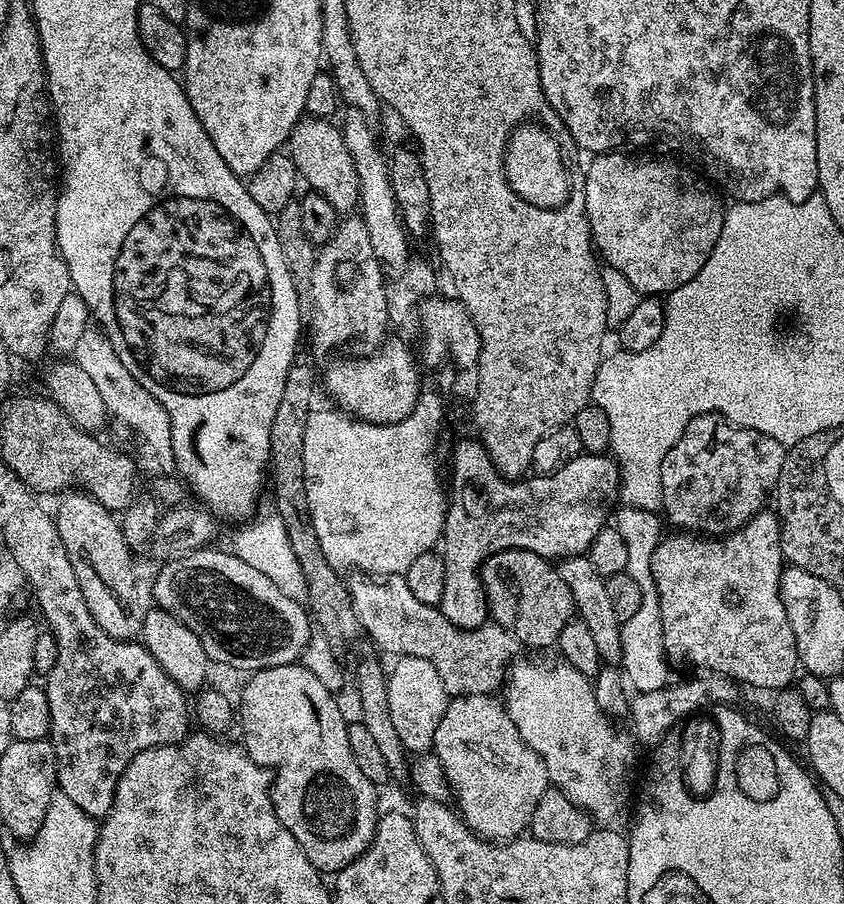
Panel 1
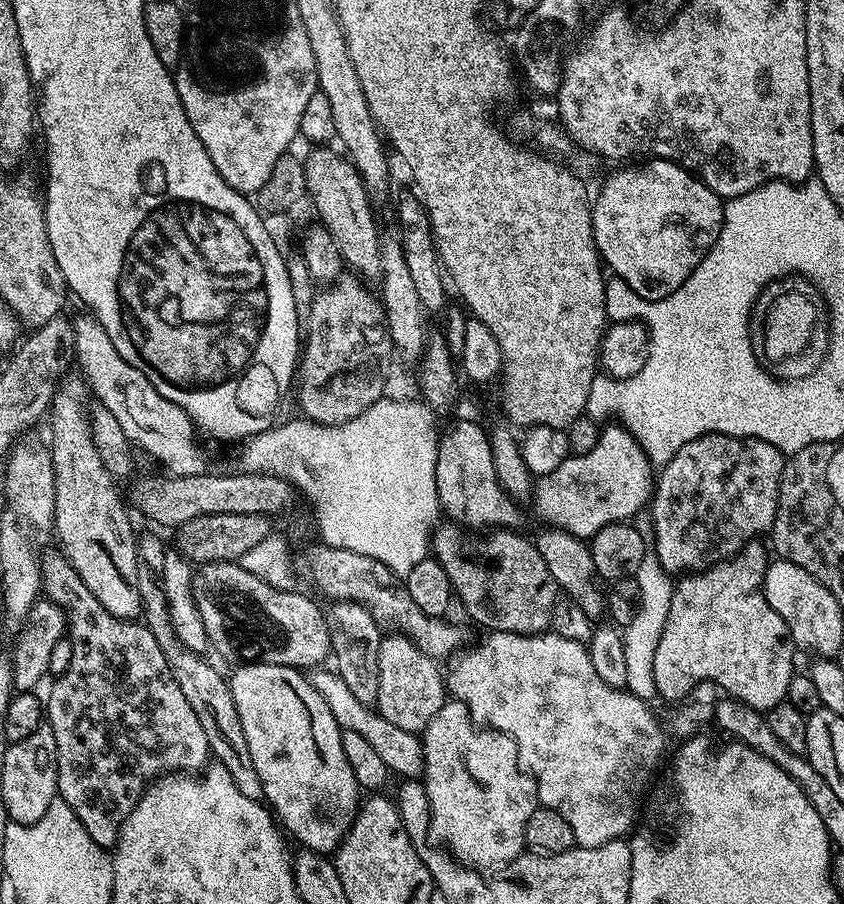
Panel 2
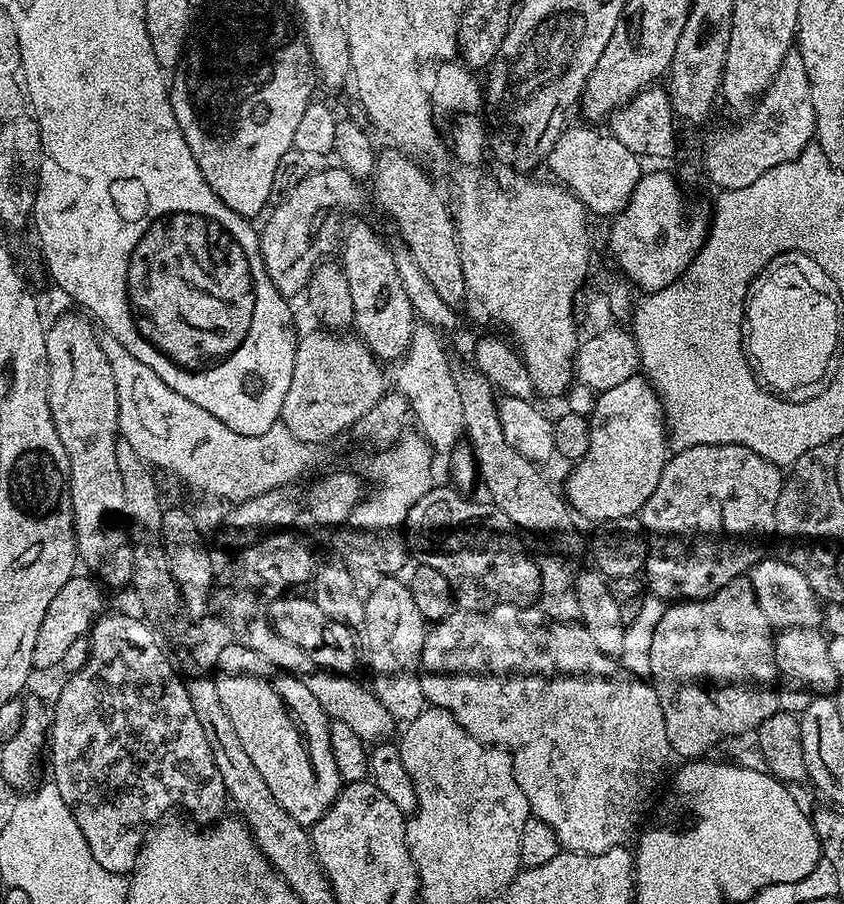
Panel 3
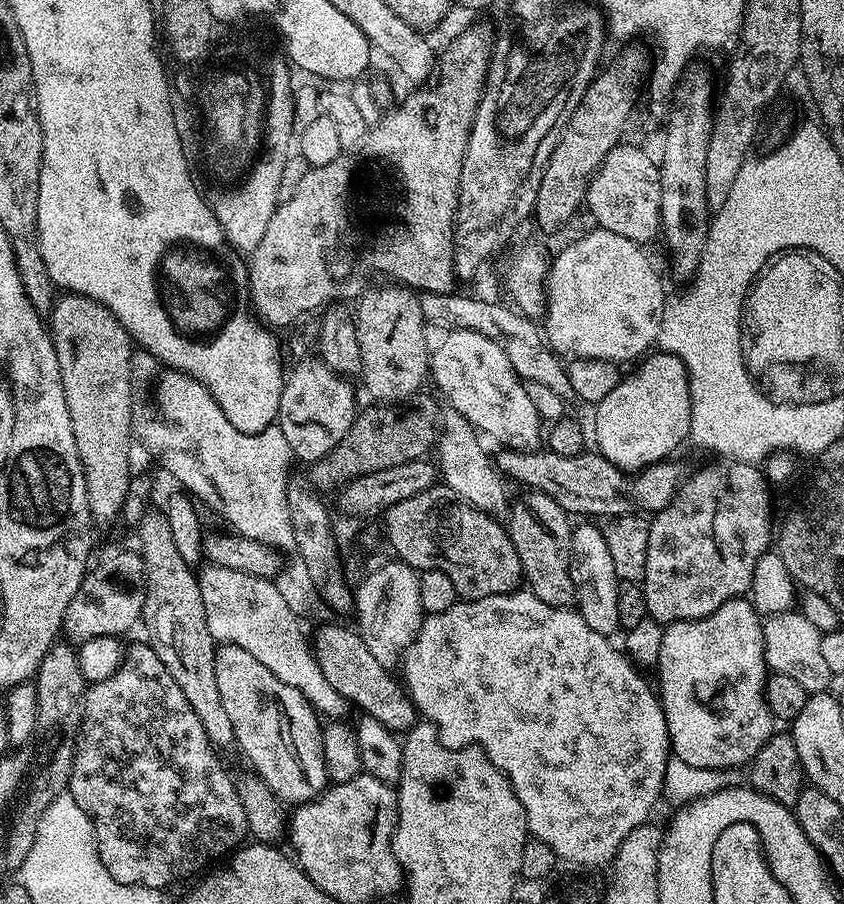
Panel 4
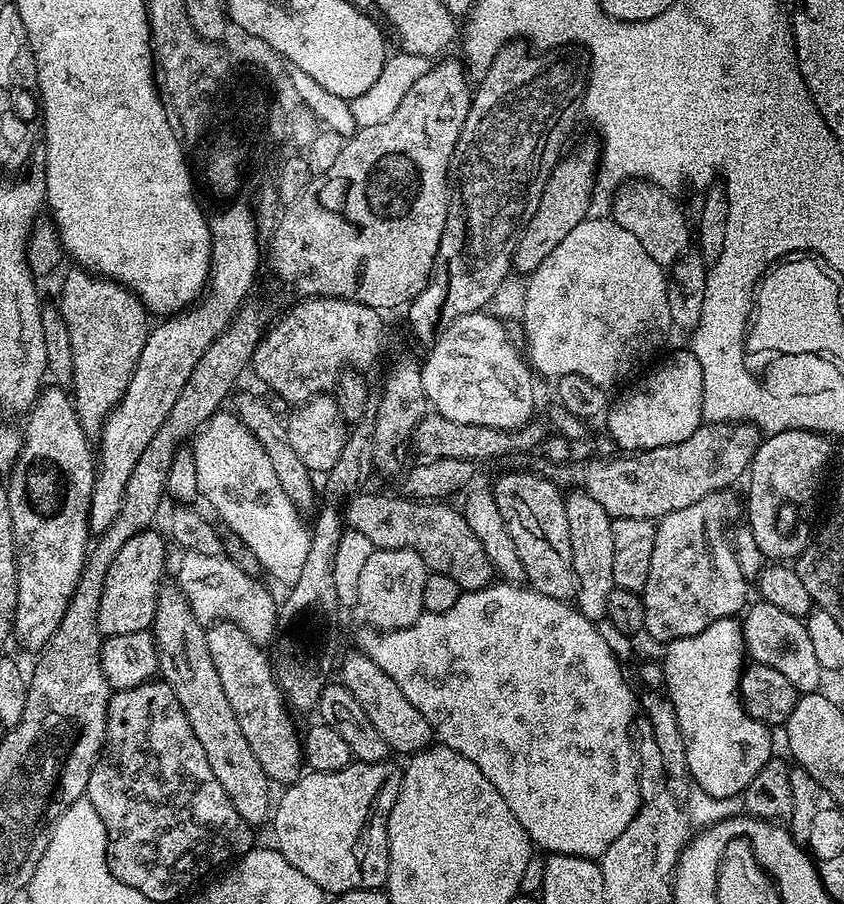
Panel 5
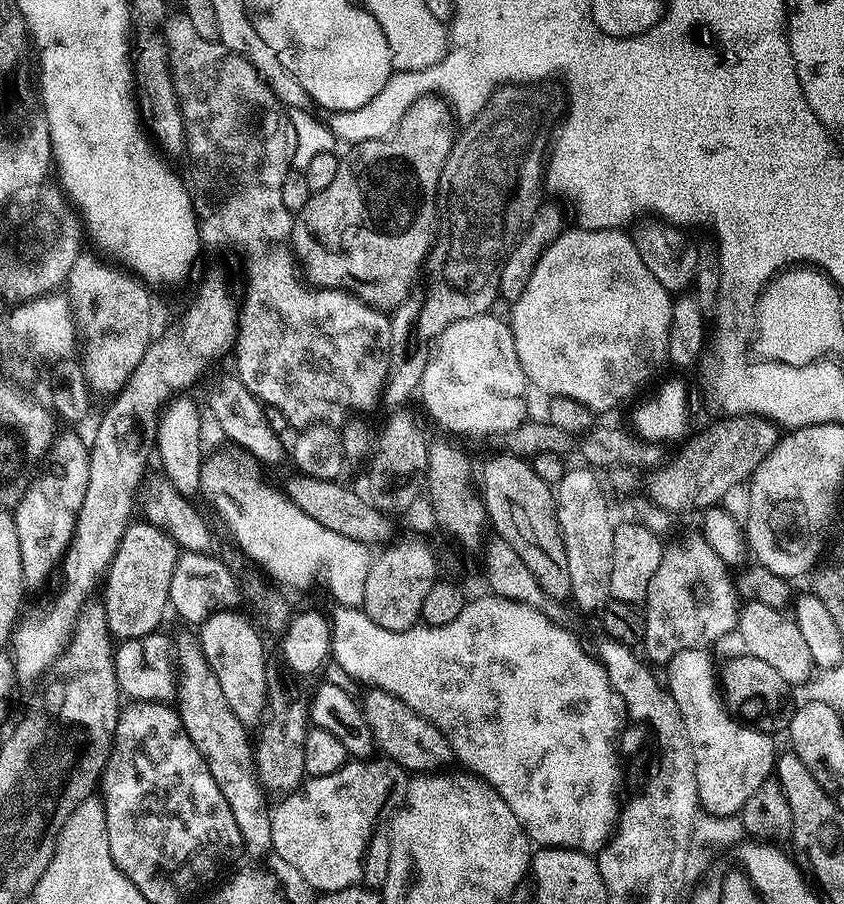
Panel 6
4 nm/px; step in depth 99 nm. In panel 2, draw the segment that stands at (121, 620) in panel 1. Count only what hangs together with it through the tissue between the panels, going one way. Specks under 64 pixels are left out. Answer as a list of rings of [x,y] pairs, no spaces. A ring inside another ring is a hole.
[[[68,374],[61,379],[54,398],[52,399],[52,407],[50,409],[50,420],[52,416],[52,440],[50,439],[50,451],[52,454],[52,465],[56,474],[56,523],[54,525],[55,539],[60,539],[58,545],[59,551],[65,558],[72,563],[74,570],[78,574],[78,578],[82,578],[82,582],[86,582],[86,590],[90,590],[90,594],[94,594],[94,598],[98,598],[98,602],[102,602],[102,606],[106,606],[106,610],[110,610],[110,614],[114,614],[119,620],[136,620],[141,615],[142,605],[140,603],[140,595],[138,594],[138,558],[136,557],[137,533],[132,533],[132,520],[128,517],[128,512],[124,509],[124,500],[120,497],[117,481],[106,470],[106,466],[102,466],[102,458],[98,456],[98,446],[94,444],[92,437],[92,422],[90,419],[90,387],[83,375]]]

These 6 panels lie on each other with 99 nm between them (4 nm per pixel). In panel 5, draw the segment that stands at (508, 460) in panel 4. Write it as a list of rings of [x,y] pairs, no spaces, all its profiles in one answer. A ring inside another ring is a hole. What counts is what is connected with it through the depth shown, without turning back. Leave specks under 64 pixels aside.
[[[711,422],[701,423],[698,430],[694,430],[694,434],[690,434],[690,438],[686,438],[686,442],[674,442],[670,446],[658,446],[649,452],[639,454],[628,454],[623,458],[625,460],[588,460],[585,464],[576,464],[577,462],[569,462],[566,464],[549,464],[545,463],[542,468],[542,474],[547,480],[551,480],[553,484],[561,489],[579,490],[583,495],[594,498],[594,502],[598,502],[598,506],[602,506],[602,510],[606,510],[606,514],[611,516],[613,520],[618,518],[642,518],[643,520],[659,521],[660,517],[670,514],[674,510],[686,510],[686,506],[694,506],[694,502],[698,502],[702,498],[706,498],[706,494],[714,494],[715,492],[723,492],[733,487],[732,483],[736,479],[743,477],[748,469],[752,466],[752,459],[758,450],[762,439],[762,433],[754,424],[746,424],[743,422],[733,422],[730,424],[714,424]]]

